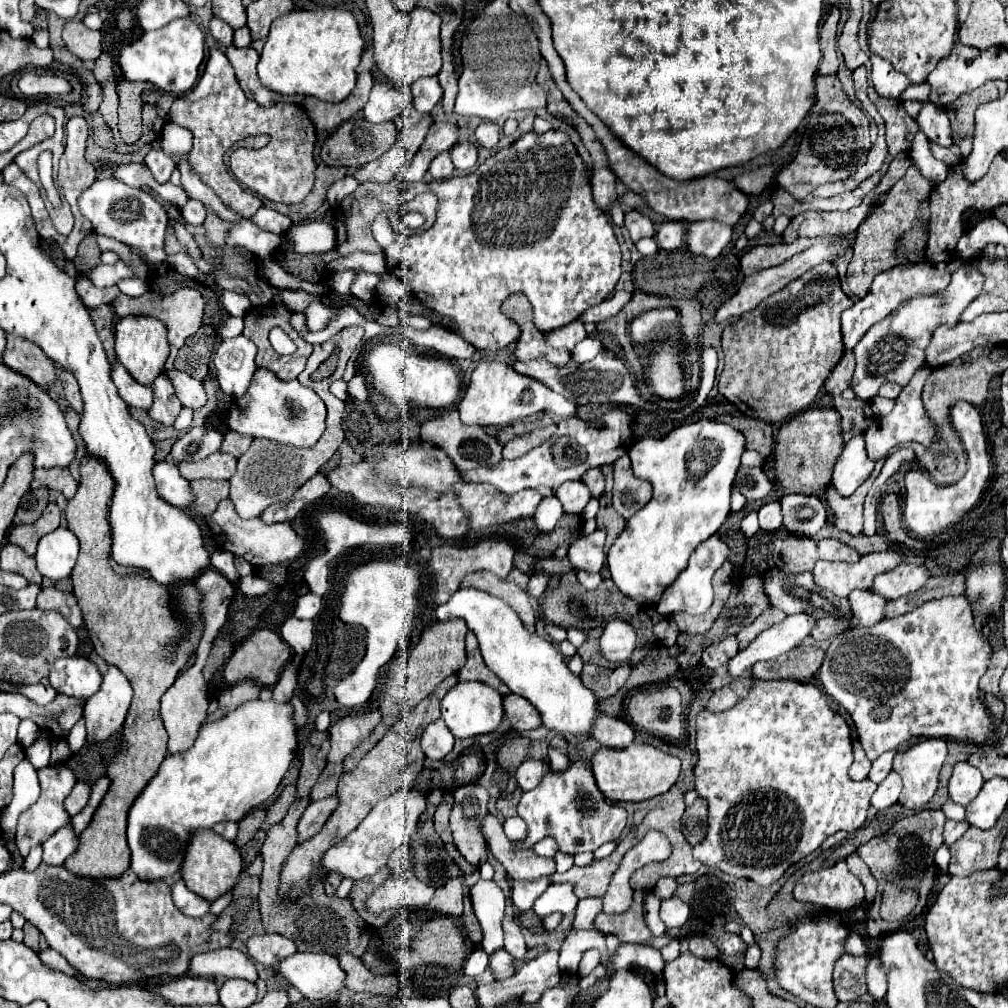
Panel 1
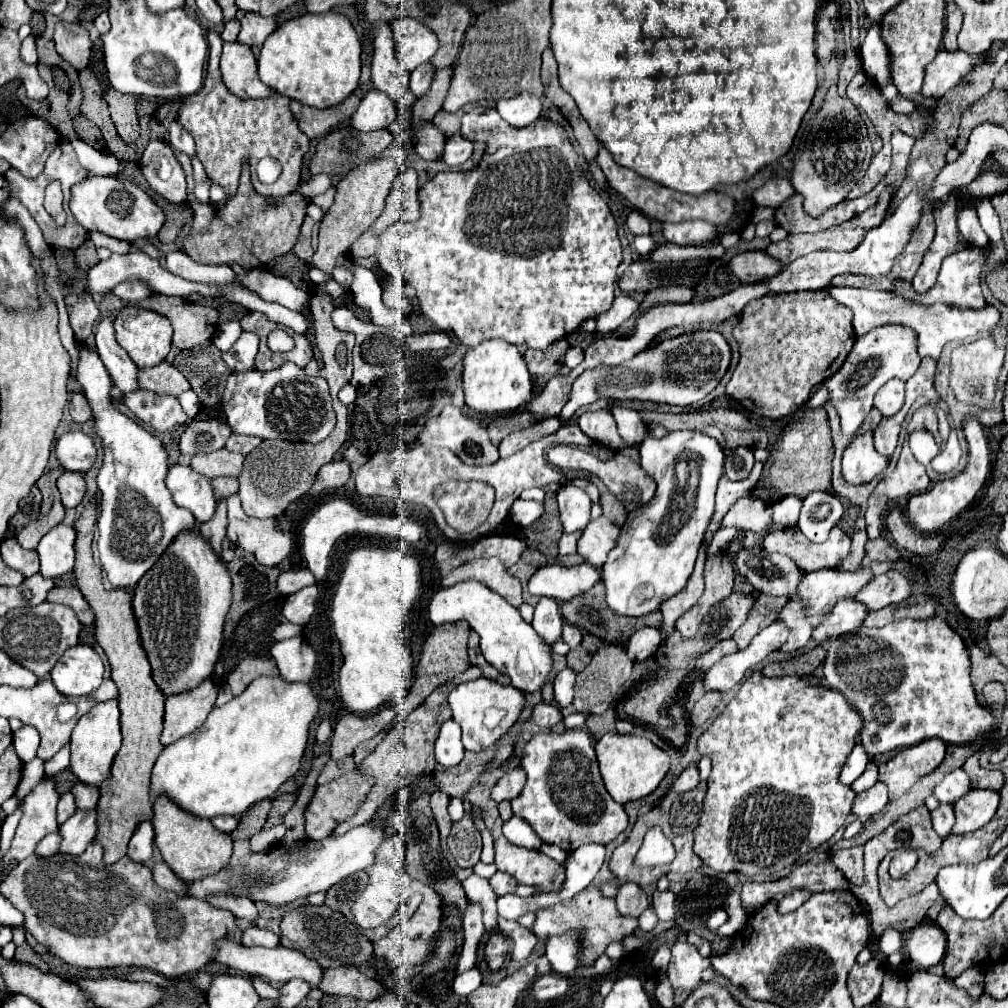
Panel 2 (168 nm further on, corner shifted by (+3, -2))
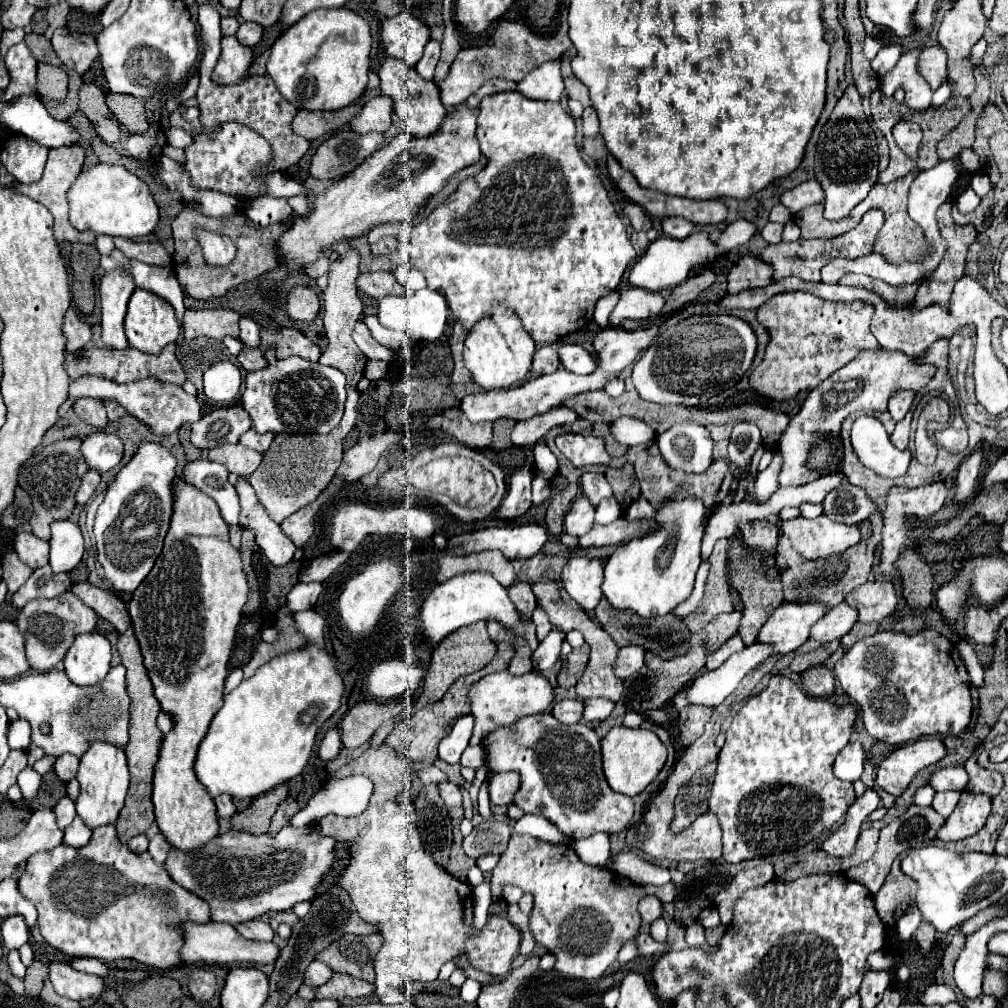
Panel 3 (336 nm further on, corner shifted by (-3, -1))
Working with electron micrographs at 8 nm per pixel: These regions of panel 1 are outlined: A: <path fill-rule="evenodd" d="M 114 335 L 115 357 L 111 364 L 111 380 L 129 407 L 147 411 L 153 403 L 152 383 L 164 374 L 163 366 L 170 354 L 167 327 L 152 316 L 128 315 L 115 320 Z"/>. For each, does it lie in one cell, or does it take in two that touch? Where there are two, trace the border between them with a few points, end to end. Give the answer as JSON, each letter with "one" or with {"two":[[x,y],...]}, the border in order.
{"A":{"two":[[116,355],[116,358],[135,379],[151,386]]}}

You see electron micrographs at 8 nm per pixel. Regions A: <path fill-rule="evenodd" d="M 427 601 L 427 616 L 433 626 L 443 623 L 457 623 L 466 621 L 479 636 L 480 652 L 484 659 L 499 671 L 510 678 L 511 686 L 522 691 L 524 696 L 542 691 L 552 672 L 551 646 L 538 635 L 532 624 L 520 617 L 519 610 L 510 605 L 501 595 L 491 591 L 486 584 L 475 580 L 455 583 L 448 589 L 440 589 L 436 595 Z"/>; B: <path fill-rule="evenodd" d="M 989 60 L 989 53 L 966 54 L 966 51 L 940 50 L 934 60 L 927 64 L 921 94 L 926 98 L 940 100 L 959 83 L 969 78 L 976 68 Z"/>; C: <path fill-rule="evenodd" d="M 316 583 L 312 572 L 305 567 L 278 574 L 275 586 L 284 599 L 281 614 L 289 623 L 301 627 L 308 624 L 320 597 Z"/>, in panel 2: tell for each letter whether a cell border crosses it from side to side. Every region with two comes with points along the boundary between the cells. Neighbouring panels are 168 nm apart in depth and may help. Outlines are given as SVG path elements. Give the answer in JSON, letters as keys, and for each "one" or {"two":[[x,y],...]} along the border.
{"A":"one","B":"one","C":{"two":[[315,584],[307,584],[283,598]]}}

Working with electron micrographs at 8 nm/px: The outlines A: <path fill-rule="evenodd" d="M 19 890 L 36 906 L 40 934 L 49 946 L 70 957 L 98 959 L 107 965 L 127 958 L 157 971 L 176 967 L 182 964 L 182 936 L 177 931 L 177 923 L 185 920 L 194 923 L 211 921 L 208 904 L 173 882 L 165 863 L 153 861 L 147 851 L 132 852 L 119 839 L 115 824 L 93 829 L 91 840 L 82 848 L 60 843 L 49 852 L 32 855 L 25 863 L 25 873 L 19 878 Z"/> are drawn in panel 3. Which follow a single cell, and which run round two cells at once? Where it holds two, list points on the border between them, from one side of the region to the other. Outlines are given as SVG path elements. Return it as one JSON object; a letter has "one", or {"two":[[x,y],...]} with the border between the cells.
{"A":"one"}

